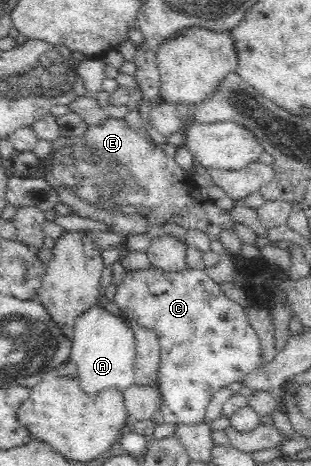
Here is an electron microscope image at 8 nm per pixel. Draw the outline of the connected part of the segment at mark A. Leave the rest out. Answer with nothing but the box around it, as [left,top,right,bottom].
[70,305,135,394]

